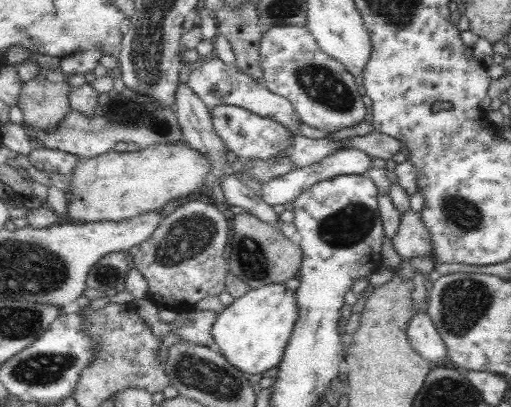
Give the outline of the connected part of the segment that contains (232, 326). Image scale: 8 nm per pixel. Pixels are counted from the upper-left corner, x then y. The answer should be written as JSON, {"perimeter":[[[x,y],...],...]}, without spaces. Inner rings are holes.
{"perimeter":[[[270,283],[249,289],[222,312],[218,313],[210,333],[218,352],[238,371],[249,376],[274,367],[282,357],[286,342],[296,321],[298,302],[294,291],[286,290],[283,283]]]}

